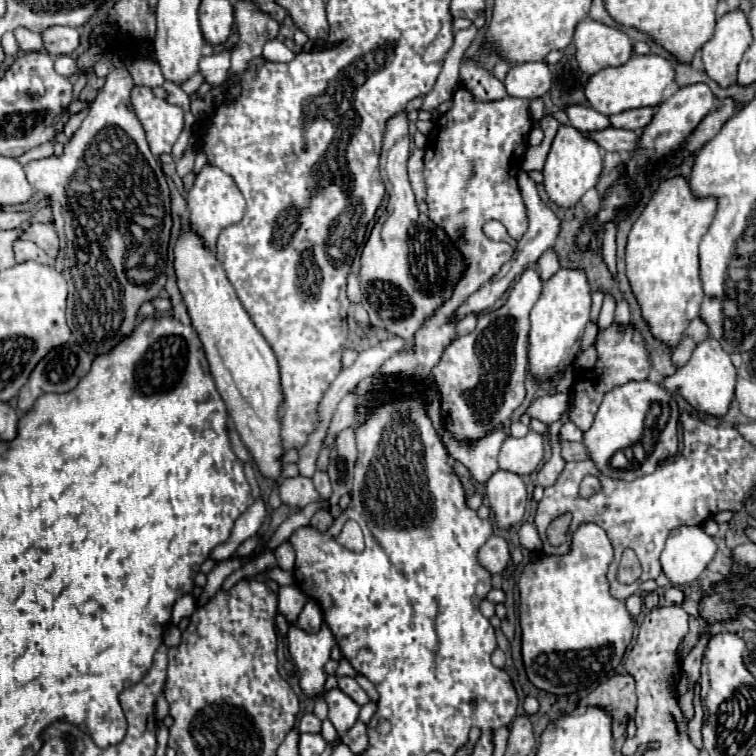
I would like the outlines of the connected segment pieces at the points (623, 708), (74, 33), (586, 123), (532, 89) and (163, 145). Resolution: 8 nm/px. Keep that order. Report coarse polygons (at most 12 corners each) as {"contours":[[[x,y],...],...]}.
{"contours":[[[614,675],[582,699],[612,713],[614,739],[636,715],[636,681]],[[50,27],[42,33],[50,55],[74,53],[78,27]],[[592,107],[566,109],[570,125],[582,133],[604,131],[610,119]],[[546,61],[510,65],[508,95],[542,97],[552,71]],[[172,103],[132,105],[156,157],[170,153],[184,127]]]}

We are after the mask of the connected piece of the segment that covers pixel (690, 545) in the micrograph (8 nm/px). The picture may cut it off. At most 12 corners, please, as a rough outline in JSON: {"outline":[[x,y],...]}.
{"outline":[[676,527],[660,555],[674,585],[694,581],[716,553],[702,527]]}

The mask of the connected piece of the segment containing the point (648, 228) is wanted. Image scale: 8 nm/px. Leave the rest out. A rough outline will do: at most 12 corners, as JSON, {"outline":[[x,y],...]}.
{"outline":[[676,175],[628,233],[626,275],[652,335],[678,345],[704,295],[716,197]]}

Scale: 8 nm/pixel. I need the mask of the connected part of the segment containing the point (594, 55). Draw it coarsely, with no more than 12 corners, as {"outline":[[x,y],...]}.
{"outline":[[578,23],[576,61],[588,75],[620,67],[634,53],[622,29]]}

